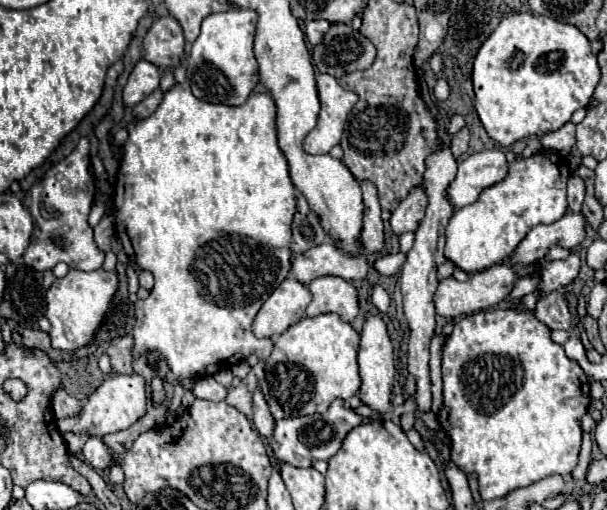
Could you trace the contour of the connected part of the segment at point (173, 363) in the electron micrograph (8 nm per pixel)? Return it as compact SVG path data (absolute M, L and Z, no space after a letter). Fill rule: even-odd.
M174 84L166 94L158 110L144 120L136 120L126 126L128 140L124 144L124 156L122 156L114 184L114 216L116 216L116 234L124 244L124 252L134 264L136 274L148 270L152 272L156 284L154 290L146 300L136 302L136 324L132 330L134 336L134 358L140 354L146 354L148 350L160 352L168 360L168 368L176 378L202 378L210 376L218 370L230 368L234 364L234 358L248 358L250 354L256 354L258 360L266 360L272 352L272 340L270 338L258 338L252 332L254 316L258 314L260 306L266 302L266 298L286 280L290 272L290 242L292 242L292 218L296 212L296 188L288 174L288 162L284 152L278 146L278 134L276 134L276 106L268 92L264 94L250 94L250 98L242 106L226 106L226 104L210 104L204 100L198 100L190 84Z

